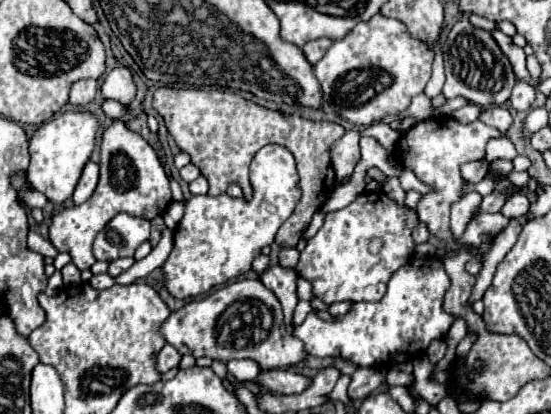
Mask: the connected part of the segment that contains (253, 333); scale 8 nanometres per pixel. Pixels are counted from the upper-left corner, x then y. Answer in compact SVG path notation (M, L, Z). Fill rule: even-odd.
M240 279L206 295L204 299L186 303L166 319L162 335L180 353L192 353L194 357L206 355L222 363L228 363L230 359L254 359L262 369L272 369L294 365L306 357L302 341L292 337L284 327L278 297L264 287L260 279ZM268 315L272 317L270 329Z

